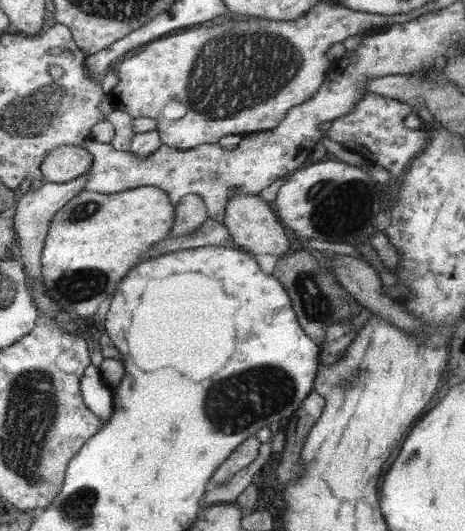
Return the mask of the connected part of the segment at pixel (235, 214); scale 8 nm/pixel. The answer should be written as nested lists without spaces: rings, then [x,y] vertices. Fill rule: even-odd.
[[[234,189],[230,193],[230,202],[225,208],[223,224],[230,232],[231,243],[243,247],[244,251],[249,251],[251,254],[274,255],[280,260],[284,258],[284,253],[290,249],[290,241],[288,241],[284,227],[278,223],[272,209],[268,207],[268,203],[264,203],[264,199],[260,195],[252,195],[252,193],[244,195],[244,193],[240,193],[240,189]]]

